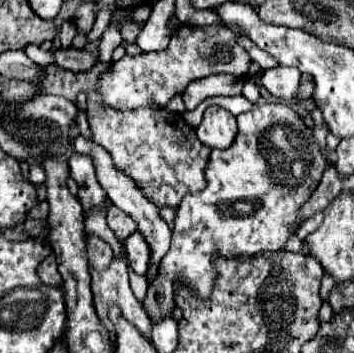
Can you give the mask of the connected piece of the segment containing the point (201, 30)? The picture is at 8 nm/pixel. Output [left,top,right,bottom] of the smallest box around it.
[98,25,250,109]

